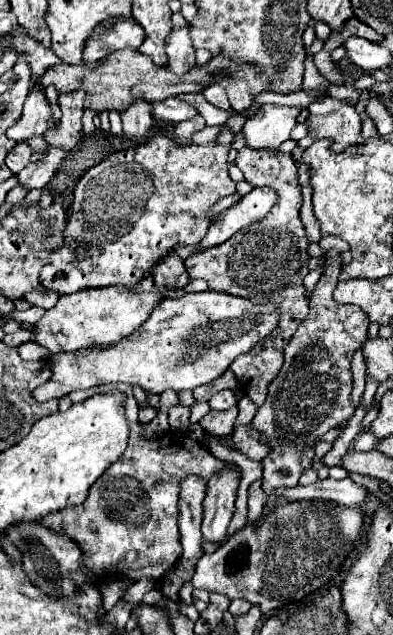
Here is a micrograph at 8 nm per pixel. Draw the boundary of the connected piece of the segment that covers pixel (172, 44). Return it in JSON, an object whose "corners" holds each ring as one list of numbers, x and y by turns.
{"corners":[[173,27,165,45,165,53,169,57,167,65,173,73,185,73,195,63,195,47,189,37,189,27]]}

